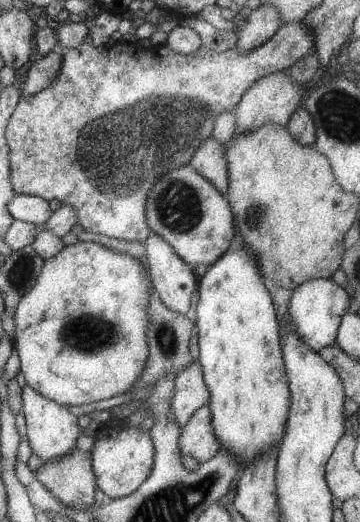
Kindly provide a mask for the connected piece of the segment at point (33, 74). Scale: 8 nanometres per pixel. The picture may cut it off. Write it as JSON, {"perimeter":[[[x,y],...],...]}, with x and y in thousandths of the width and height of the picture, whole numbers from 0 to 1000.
{"perimeter":[[[161,94],[131,100],[108,117],[97,117],[56,163],[56,182],[75,186],[128,169],[164,140],[169,119],[172,105]]]}

